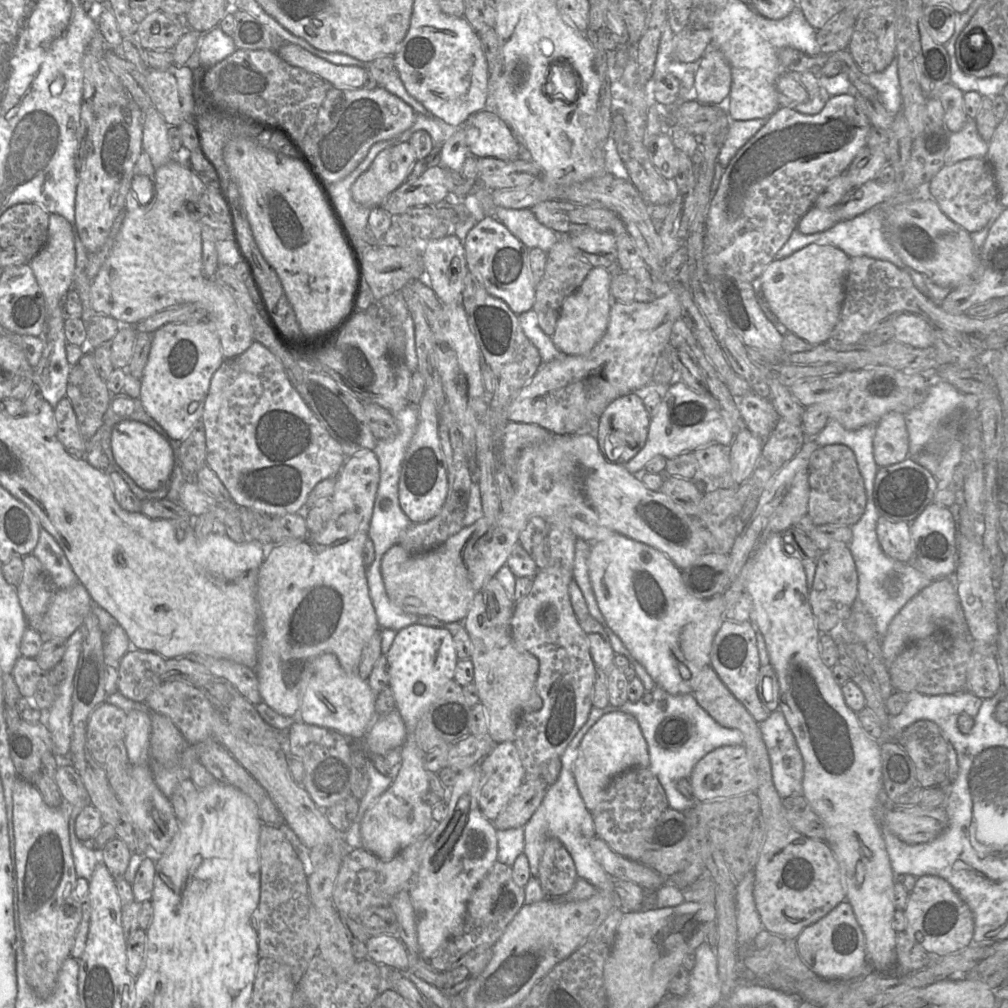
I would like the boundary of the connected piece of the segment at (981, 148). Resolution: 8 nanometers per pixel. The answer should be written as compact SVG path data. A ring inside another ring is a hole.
M968 119L964 127L949 135L945 165L953 165L968 158L987 158L989 143L978 133L975 119Z

